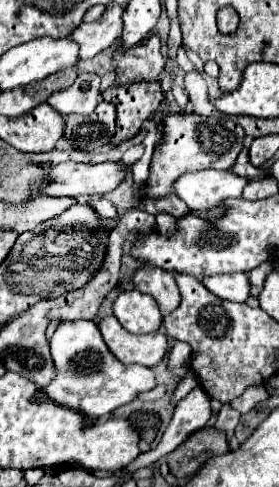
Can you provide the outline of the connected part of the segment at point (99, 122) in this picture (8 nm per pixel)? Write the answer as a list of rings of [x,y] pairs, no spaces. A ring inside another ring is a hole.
[[[101,101],[91,115],[67,115],[65,137],[73,143],[73,147],[85,143],[105,145],[115,135],[115,119],[115,105],[111,105],[109,101]]]

